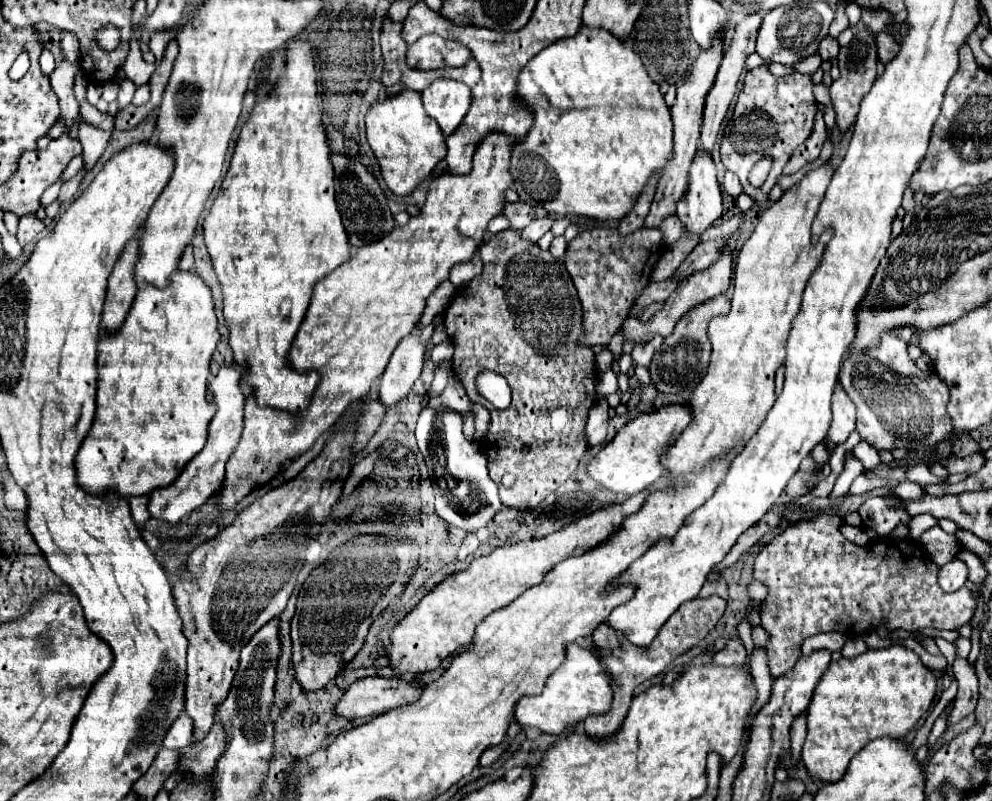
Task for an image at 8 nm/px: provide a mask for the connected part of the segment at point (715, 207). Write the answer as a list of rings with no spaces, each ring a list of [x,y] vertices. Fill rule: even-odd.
[[[697,150],[689,170],[689,186],[677,202],[677,216],[689,234],[701,236],[717,218],[721,218],[721,188],[717,184],[717,170],[709,152]]]

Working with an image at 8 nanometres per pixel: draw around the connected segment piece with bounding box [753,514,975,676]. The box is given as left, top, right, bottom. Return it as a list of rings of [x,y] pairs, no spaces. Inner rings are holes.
[[[817,514],[813,518],[801,518],[799,522],[789,524],[781,534],[777,534],[769,544],[763,546],[763,550],[757,554],[755,558],[755,566],[753,566],[753,574],[757,580],[761,580],[767,586],[767,598],[765,598],[765,606],[763,606],[763,628],[769,634],[769,644],[767,644],[767,660],[769,660],[769,668],[771,668],[771,676],[781,676],[783,672],[789,672],[793,668],[793,664],[799,660],[801,656],[801,644],[805,638],[815,636],[815,634],[823,634],[823,632],[839,632],[845,634],[847,638],[859,638],[867,632],[877,630],[879,626],[887,628],[887,630],[909,630],[909,632],[917,632],[923,630],[927,626],[937,628],[937,630],[957,630],[959,626],[963,626],[965,622],[971,620],[973,616],[973,598],[971,598],[971,590],[963,588],[959,592],[943,592],[939,588],[937,582],[937,572],[939,566],[923,552],[923,546],[917,540],[911,538],[893,538],[893,536],[885,536],[885,538],[875,538],[875,542],[867,544],[867,546],[857,546],[853,542],[849,542],[843,534],[841,534],[841,526],[845,524],[843,518],[833,516],[833,514]]]

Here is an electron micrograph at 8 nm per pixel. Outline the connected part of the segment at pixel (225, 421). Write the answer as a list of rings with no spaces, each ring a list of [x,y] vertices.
[[[223,364],[219,374],[210,379],[206,398],[208,402],[217,404],[217,414],[211,420],[207,444],[203,452],[199,452],[199,456],[195,456],[195,460],[187,464],[183,476],[179,476],[179,480],[175,480],[171,488],[157,488],[155,492],[151,492],[151,500],[149,500],[151,516],[175,524],[187,514],[191,514],[195,508],[205,504],[207,498],[215,492],[215,488],[219,490],[225,476],[225,464],[231,452],[237,448],[239,434],[243,432],[243,406],[245,406],[243,372],[245,372],[245,364]]]

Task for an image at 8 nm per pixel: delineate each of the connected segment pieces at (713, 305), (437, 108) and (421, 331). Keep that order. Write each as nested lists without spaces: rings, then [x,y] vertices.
[[[715,296],[707,302],[691,308],[691,312],[681,316],[679,324],[675,326],[671,336],[663,340],[661,348],[655,352],[653,362],[649,366],[651,382],[655,384],[655,388],[659,392],[679,394],[679,392],[693,390],[699,384],[699,380],[703,378],[703,372],[707,370],[709,356],[711,356],[711,342],[707,340],[707,324],[711,322],[713,316],[727,314],[729,308],[731,308],[731,304],[729,304],[727,296]]]
[[[441,78],[421,92],[427,114],[437,120],[445,136],[449,136],[463,120],[471,106],[471,88],[463,82]]]
[[[415,324],[413,332],[405,336],[395,348],[379,388],[381,404],[385,408],[391,408],[399,400],[403,400],[403,396],[407,396],[415,380],[419,378],[425,360],[425,348],[431,340],[431,334],[433,334],[431,324],[429,326]]]

